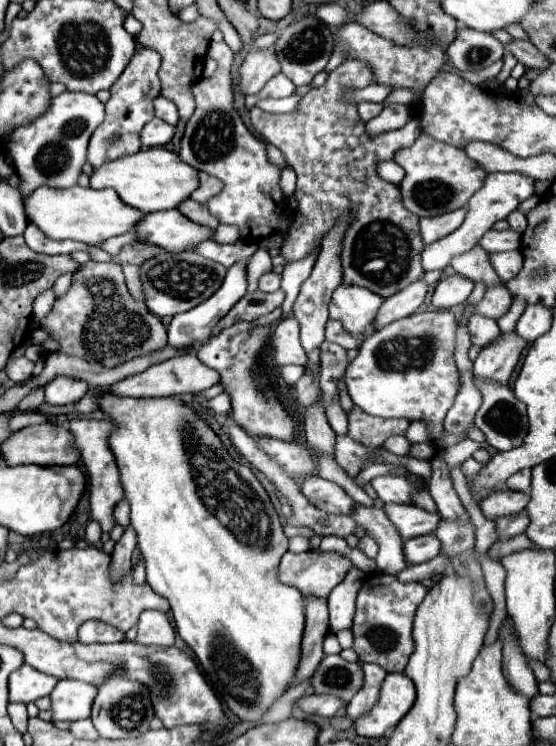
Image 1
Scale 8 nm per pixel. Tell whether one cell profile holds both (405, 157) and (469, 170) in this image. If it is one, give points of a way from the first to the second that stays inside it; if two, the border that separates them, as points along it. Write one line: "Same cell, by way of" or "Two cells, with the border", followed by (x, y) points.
Same cell, by way of (416, 171), (459, 177)

